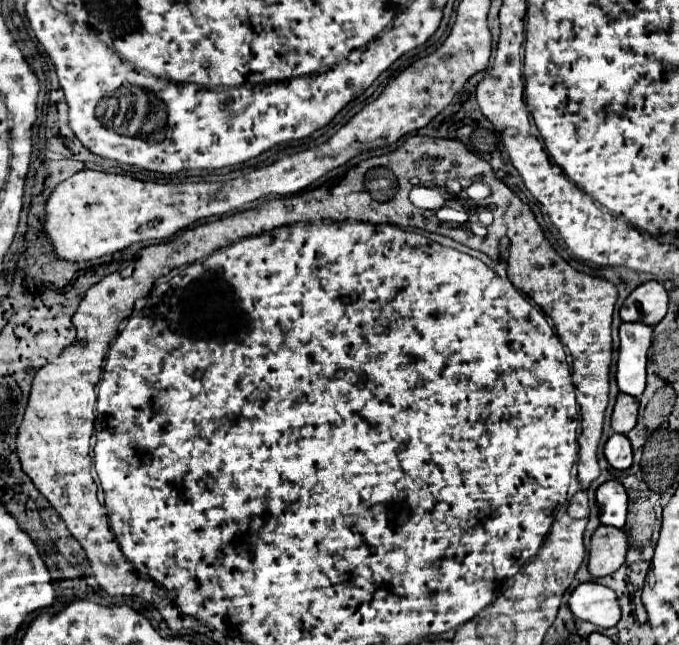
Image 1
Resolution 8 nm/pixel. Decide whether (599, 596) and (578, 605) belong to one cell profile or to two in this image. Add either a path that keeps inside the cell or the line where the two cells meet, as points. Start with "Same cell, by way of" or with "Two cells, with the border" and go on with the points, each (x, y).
Same cell, by way of (587, 598)

